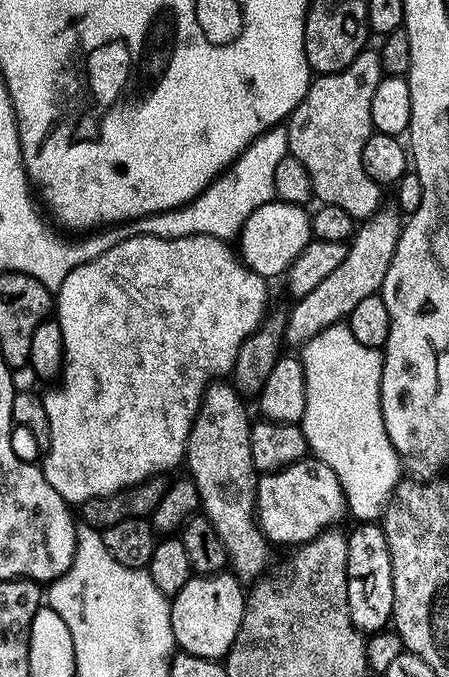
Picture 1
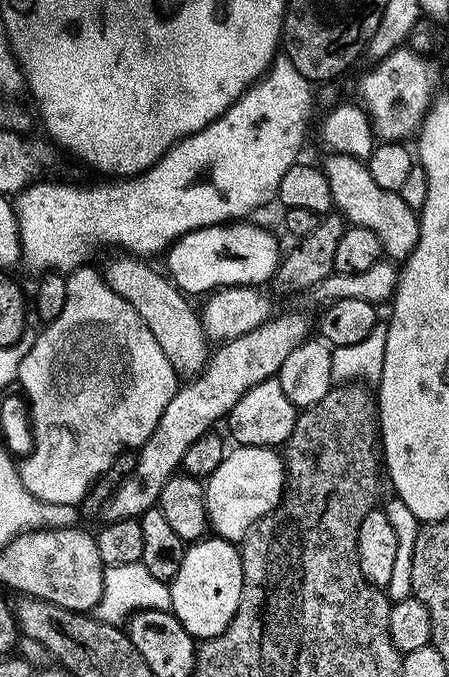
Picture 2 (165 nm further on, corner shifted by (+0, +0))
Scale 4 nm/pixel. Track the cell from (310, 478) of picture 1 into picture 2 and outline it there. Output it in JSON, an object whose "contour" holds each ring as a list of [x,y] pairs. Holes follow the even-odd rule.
{"contour":[[[243,446],[233,449],[225,455],[218,470],[207,477],[204,501],[211,531],[221,540],[240,542],[261,518],[280,505],[286,491],[286,473],[283,455],[277,449]]]}

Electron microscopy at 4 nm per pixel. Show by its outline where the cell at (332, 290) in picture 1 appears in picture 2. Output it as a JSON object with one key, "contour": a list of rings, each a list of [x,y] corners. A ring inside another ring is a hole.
{"contour":[[[292,312],[280,318],[270,318],[262,326],[240,335],[236,339],[221,343],[211,353],[208,364],[197,378],[184,382],[177,387],[170,406],[162,410],[154,434],[138,450],[136,465],[127,479],[115,485],[116,493],[108,500],[104,508],[104,520],[134,520],[146,510],[157,507],[160,503],[162,486],[169,478],[177,475],[178,469],[186,458],[186,450],[198,442],[207,432],[217,426],[216,420],[223,421],[238,399],[266,379],[279,375],[286,357],[309,337],[310,322],[306,315]]]}

